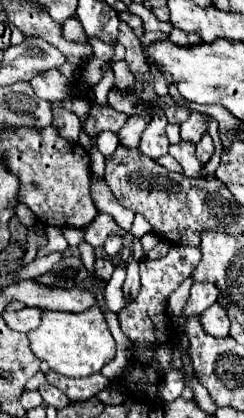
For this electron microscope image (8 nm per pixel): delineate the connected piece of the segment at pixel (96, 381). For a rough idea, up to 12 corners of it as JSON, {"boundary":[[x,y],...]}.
{"boundary":[[48,371],[46,381],[70,401],[96,397],[110,383],[102,373],[72,379]]}

